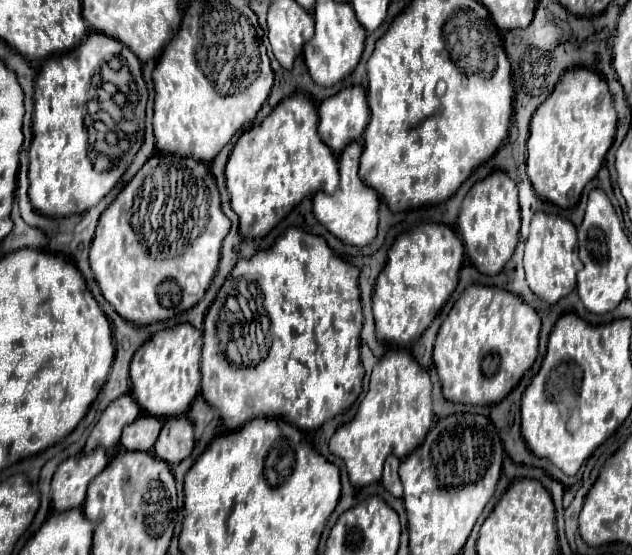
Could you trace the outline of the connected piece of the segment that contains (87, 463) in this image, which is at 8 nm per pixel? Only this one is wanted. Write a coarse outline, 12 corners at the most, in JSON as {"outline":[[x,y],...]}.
{"outline":[[102,448],[66,458],[52,478],[54,508],[80,508],[108,458]]}

